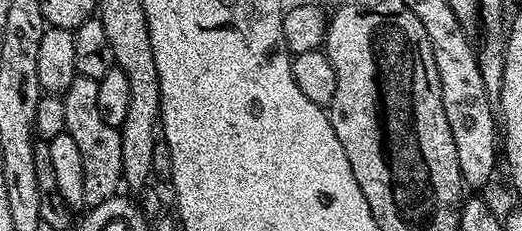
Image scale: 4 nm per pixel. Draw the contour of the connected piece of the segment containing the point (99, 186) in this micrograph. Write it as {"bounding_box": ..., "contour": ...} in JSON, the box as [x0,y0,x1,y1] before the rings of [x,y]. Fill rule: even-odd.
{"bounding_box":[62,74,123,207],"contour":[[[77,74],[62,98],[66,133],[76,140],[76,145],[80,147],[80,160],[84,163],[84,203],[87,207],[104,204],[104,200],[115,197],[119,193],[118,186],[123,185],[120,130],[101,118],[96,104],[97,87],[98,79]]]}

